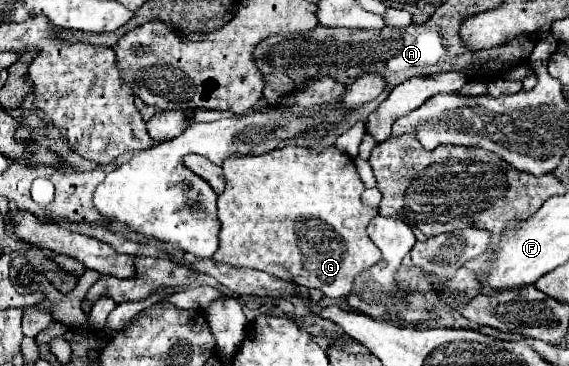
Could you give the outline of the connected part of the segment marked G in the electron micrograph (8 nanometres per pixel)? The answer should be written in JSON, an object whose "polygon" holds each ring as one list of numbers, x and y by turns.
{"polygon":[[285,145,267,155,231,157,223,163,223,173,227,187,217,201,221,221,221,243,213,255,217,263,237,269,259,269,279,279,295,281,307,289,321,289,327,297,345,297,355,279,381,261,379,247,365,231,369,221,379,215,379,209,361,201,365,185,355,171,353,159,335,147,317,153,303,145]]}

